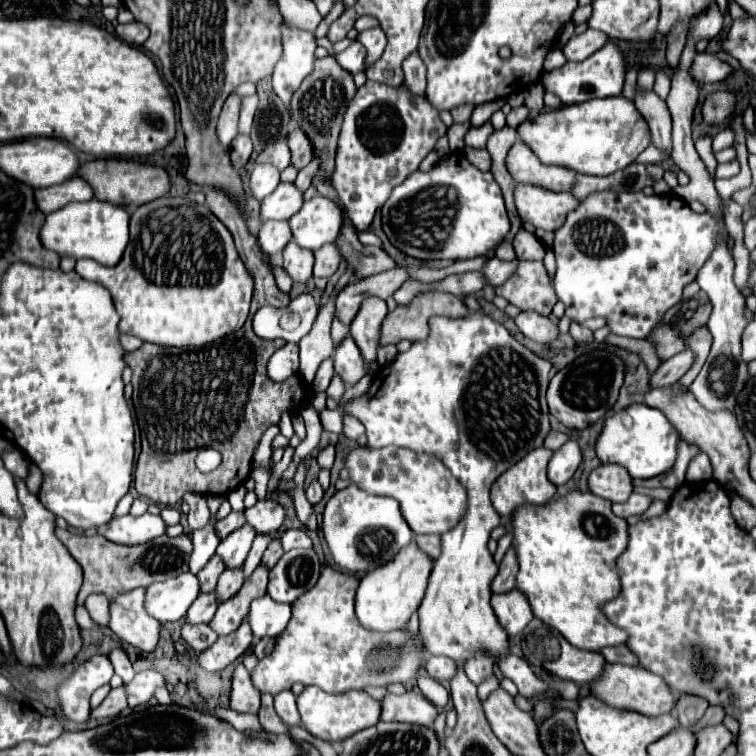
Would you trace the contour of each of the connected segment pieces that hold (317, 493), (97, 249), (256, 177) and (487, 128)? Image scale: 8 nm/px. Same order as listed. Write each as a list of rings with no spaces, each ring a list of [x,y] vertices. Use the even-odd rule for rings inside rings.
[[[313,481],[307,489],[305,489],[305,497],[311,505],[317,505],[321,499],[323,499],[323,489],[319,485],[319,481]]]
[[[91,199],[85,203],[69,203],[57,213],[47,215],[41,227],[41,241],[59,255],[71,255],[75,259],[89,257],[101,265],[113,267],[119,263],[129,241],[129,213],[113,203]]]
[[[257,165],[251,173],[251,195],[257,201],[263,201],[269,193],[273,193],[273,189],[277,189],[279,185],[279,171],[273,165]]]
[[[487,121],[487,123],[481,125],[481,127],[471,127],[471,129],[467,131],[467,135],[465,135],[465,145],[475,147],[475,149],[485,149],[487,139],[491,137],[493,131],[495,131],[495,129],[493,129],[491,121]]]

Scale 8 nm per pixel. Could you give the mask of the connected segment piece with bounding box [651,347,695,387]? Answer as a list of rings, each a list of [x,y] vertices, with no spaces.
[[[691,347],[683,349],[681,353],[677,353],[671,359],[661,363],[657,373],[651,377],[651,385],[653,387],[669,387],[669,385],[673,385],[677,379],[681,379],[691,369],[693,361],[695,361],[695,353],[691,351]]]

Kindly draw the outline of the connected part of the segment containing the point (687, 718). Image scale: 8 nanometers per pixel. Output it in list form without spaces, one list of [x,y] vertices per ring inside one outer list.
[[[679,695],[679,697],[681,699],[677,701],[677,709],[675,709],[679,713],[677,719],[683,727],[691,727],[695,721],[699,721],[705,715],[709,703],[697,695]]]

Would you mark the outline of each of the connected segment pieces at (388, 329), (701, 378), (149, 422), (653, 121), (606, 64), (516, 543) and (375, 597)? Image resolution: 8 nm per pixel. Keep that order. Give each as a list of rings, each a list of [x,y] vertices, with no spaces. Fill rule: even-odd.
[[[423,293],[413,299],[411,305],[397,307],[391,311],[381,327],[381,345],[395,345],[403,339],[423,341],[429,337],[429,319],[441,315],[449,319],[469,315],[461,297],[451,293]]]
[[[725,239],[717,245],[717,249],[713,251],[709,261],[697,275],[699,287],[707,293],[707,297],[713,305],[713,311],[705,325],[713,337],[713,345],[711,345],[711,353],[703,365],[701,373],[691,383],[689,391],[697,397],[697,401],[701,405],[705,405],[711,411],[717,411],[717,409],[733,411],[735,397],[743,389],[743,383],[747,377],[747,363],[741,359],[741,335],[749,321],[745,317],[745,297],[733,283],[733,265],[735,263],[733,263],[727,239]]]
[[[247,319],[247,323],[239,331],[235,331],[233,335],[225,335],[225,337],[221,337],[221,339],[217,339],[217,341],[201,347],[201,349],[197,349],[197,347],[181,347],[181,349],[177,349],[177,347],[159,347],[159,345],[153,345],[153,343],[143,343],[135,351],[135,357],[133,357],[133,353],[125,355],[127,365],[133,369],[133,405],[135,405],[137,423],[139,423],[139,431],[141,431],[141,443],[143,443],[143,449],[141,449],[141,455],[139,455],[139,461],[137,461],[137,467],[135,467],[135,489],[137,489],[139,495],[147,497],[149,501],[153,501],[157,505],[175,505],[189,491],[195,491],[195,493],[201,493],[201,495],[227,495],[227,493],[235,491],[237,487],[245,485],[245,481],[249,479],[249,473],[251,473],[251,467],[253,467],[255,449],[257,449],[263,433],[271,425],[279,425],[283,413],[295,413],[295,411],[299,411],[299,407],[307,401],[307,397],[311,397],[311,387],[299,375],[291,375],[291,377],[287,377],[281,383],[275,383],[273,379],[269,379],[269,375],[267,375],[269,357],[279,347],[283,347],[283,345],[285,345],[285,341],[281,341],[281,339],[277,339],[277,341],[265,341],[265,339],[257,337],[253,333],[253,329],[251,329],[251,319]],[[201,447],[213,447],[213,449],[221,451],[221,455],[223,455],[221,465],[213,473],[201,473],[195,467],[195,455],[197,455],[197,451]]]
[[[635,87],[635,107],[651,129],[651,141],[659,149],[671,147],[671,115],[665,101],[655,91]]]
[[[607,43],[601,51],[595,51],[591,57],[587,57],[581,63],[565,63],[559,69],[543,73],[541,83],[545,91],[557,95],[563,105],[573,105],[573,103],[583,103],[593,97],[621,95],[625,71],[627,71],[627,55],[617,45]]]
[[[577,487],[567,495],[557,497],[545,505],[525,503],[513,511],[513,549],[519,561],[515,587],[527,597],[533,615],[545,625],[557,629],[573,647],[599,651],[603,647],[621,645],[627,641],[625,631],[611,625],[599,607],[619,593],[619,577],[615,573],[615,559],[627,547],[627,523],[613,515],[611,503]]]
[[[411,541],[405,549],[401,549],[401,553],[397,553],[397,557],[393,557],[393,561],[367,573],[357,587],[357,599],[355,599],[355,613],[361,625],[377,633],[403,629],[425,597],[431,567],[433,561],[423,551],[419,551],[417,545]]]

